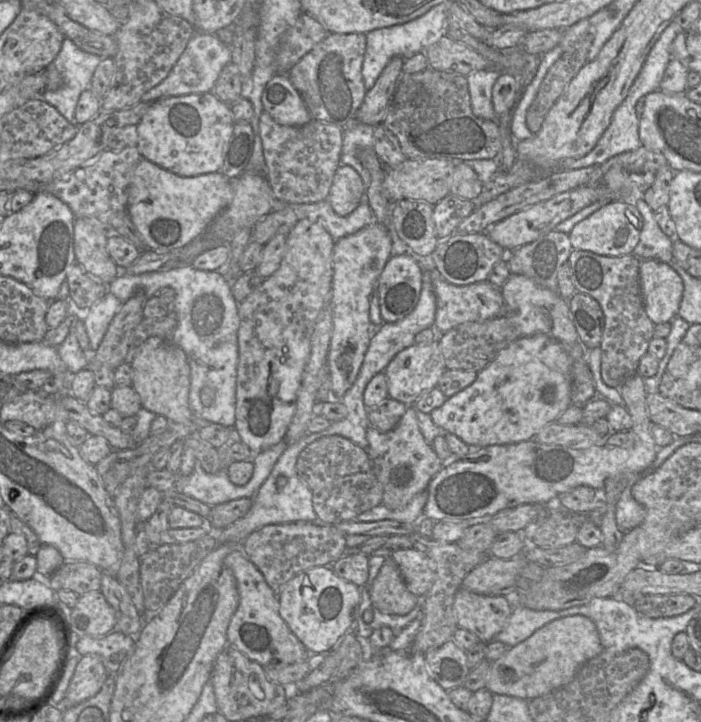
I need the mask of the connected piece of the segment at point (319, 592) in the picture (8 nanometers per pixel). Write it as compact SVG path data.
M330 566L313 567L283 586L278 594L279 615L310 654L329 653L352 628L353 611L360 598L359 587L338 577Z

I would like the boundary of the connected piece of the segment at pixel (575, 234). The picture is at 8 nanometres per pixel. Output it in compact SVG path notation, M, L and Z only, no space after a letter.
M614 201L576 224L568 235L574 250L619 257L633 253L639 242L642 227L643 217L635 205L623 201Z

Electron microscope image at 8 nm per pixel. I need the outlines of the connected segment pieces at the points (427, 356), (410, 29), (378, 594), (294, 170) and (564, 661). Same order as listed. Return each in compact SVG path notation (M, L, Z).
M437 339L428 344L413 344L399 352L383 371L387 379L389 398L413 406L425 392L436 387L446 370Z
M442 2L410 21L374 29L365 34L366 50L362 64L362 75L367 90L374 86L381 72L393 57L408 58L418 52L424 51L428 46L445 35L447 4Z
M385 557L369 588L369 595L373 607L388 615L406 615L418 603L418 597L409 592L390 557Z
M264 110L260 135L267 179L276 199L287 203L315 203L327 199L335 172L341 165L343 127L314 119L300 127L284 126Z
M582 615L554 620L523 642L509 648L491 663L485 688L493 695L507 695L530 701L573 680L581 667L604 651L594 622Z

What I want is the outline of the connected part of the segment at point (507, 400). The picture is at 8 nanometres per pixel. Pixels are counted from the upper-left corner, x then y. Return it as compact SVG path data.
M542 333L519 337L479 371L476 380L470 386L448 398L442 406L434 409L430 416L443 433L456 435L471 449L532 440L543 427L557 421L557 418L572 405L572 365L569 353L552 337Z

